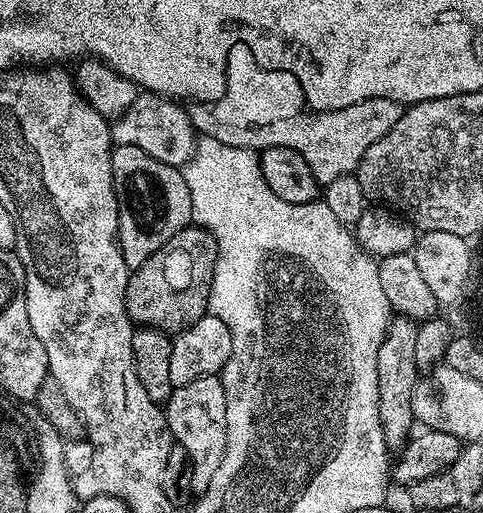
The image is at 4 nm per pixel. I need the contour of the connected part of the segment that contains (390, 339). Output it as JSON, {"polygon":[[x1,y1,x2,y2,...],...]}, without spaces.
{"polygon":[[402,317,392,318,387,324,387,332,381,341,381,349,377,349,377,397,379,398,379,416,381,429,385,433,388,448,399,449,411,438,417,420,413,413,413,393,419,379,419,371,415,362,417,349,416,320]]}

